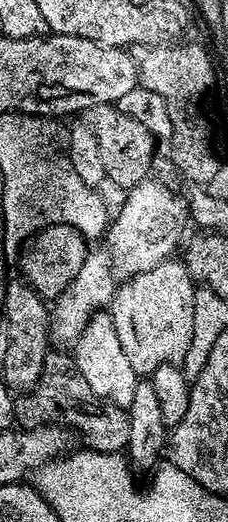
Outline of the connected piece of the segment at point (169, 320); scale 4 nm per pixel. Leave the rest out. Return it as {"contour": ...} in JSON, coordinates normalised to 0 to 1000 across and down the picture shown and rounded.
{"contour":[[[768,496],[711,498],[649,521],[610,521],[553,536],[509,554],[504,569],[478,584],[487,623],[513,632],[531,670],[566,692],[566,701],[583,701],[592,718],[614,724],[658,724],[711,697],[798,699],[829,670],[829,653],[846,649],[846,579],[864,544],[838,534],[816,504],[798,496]]]}

